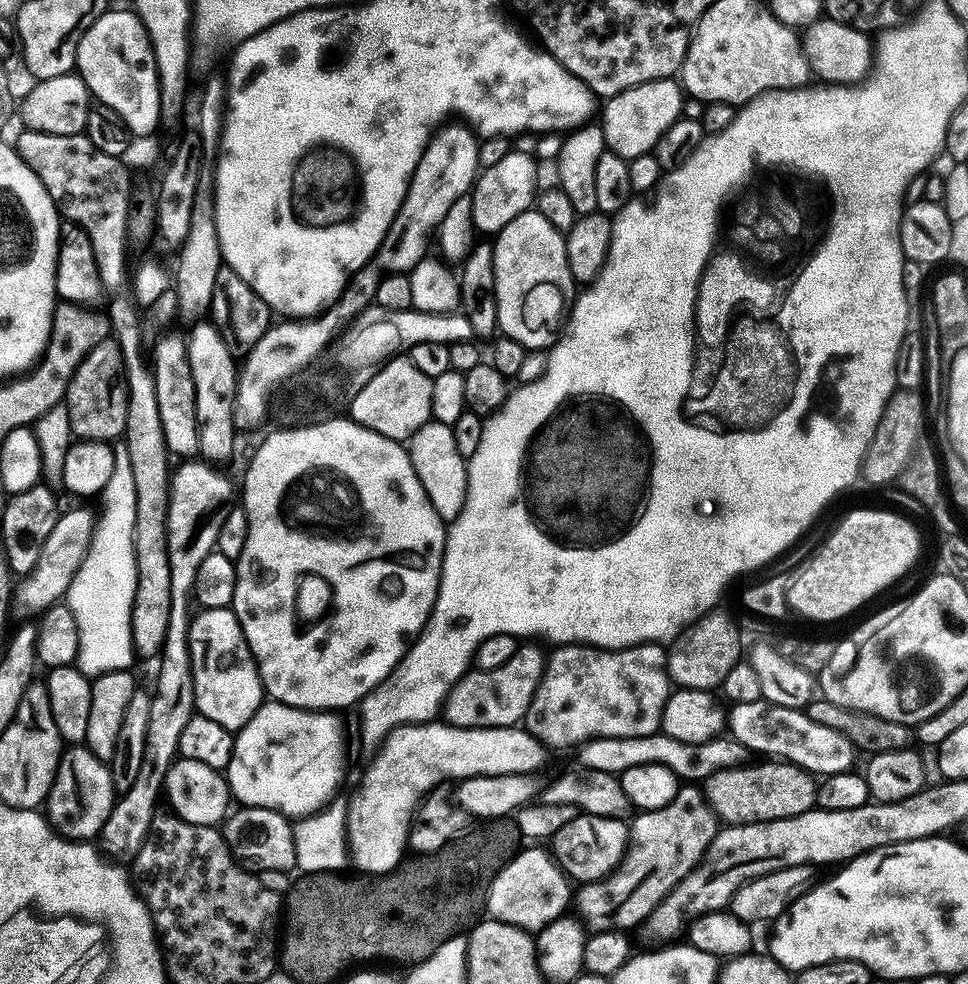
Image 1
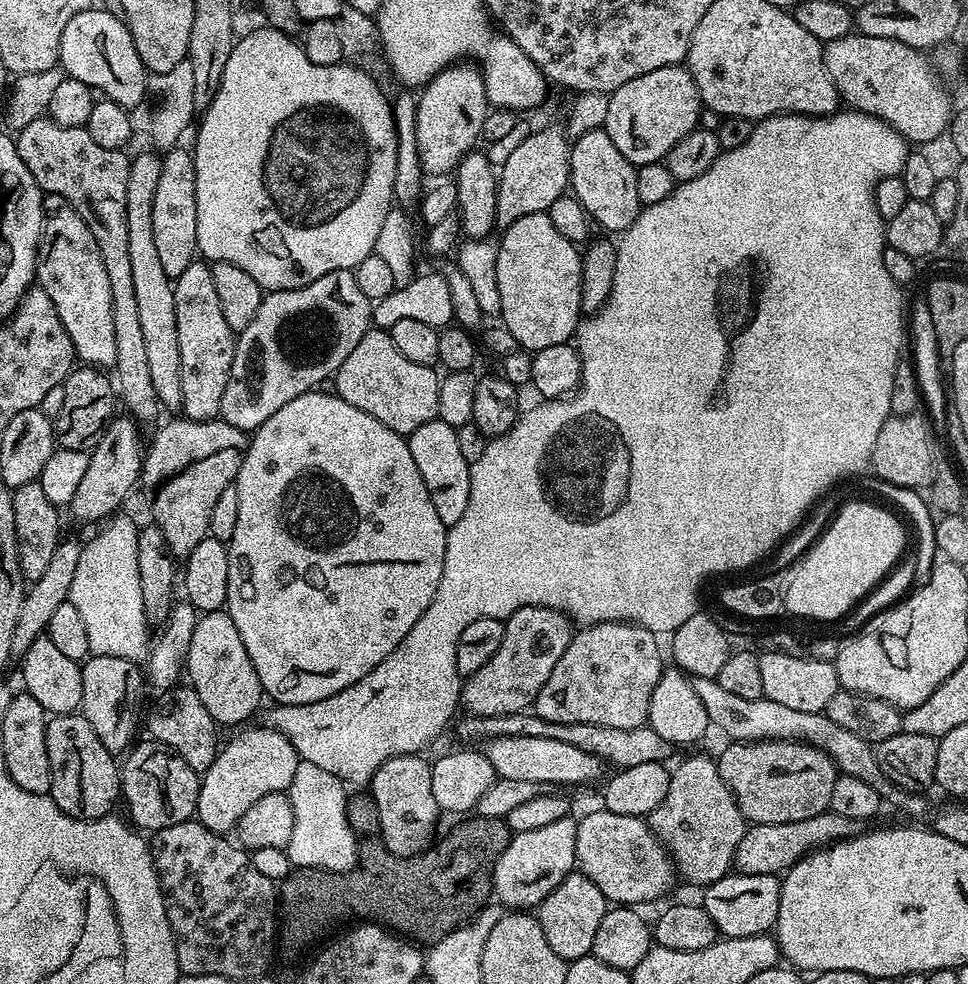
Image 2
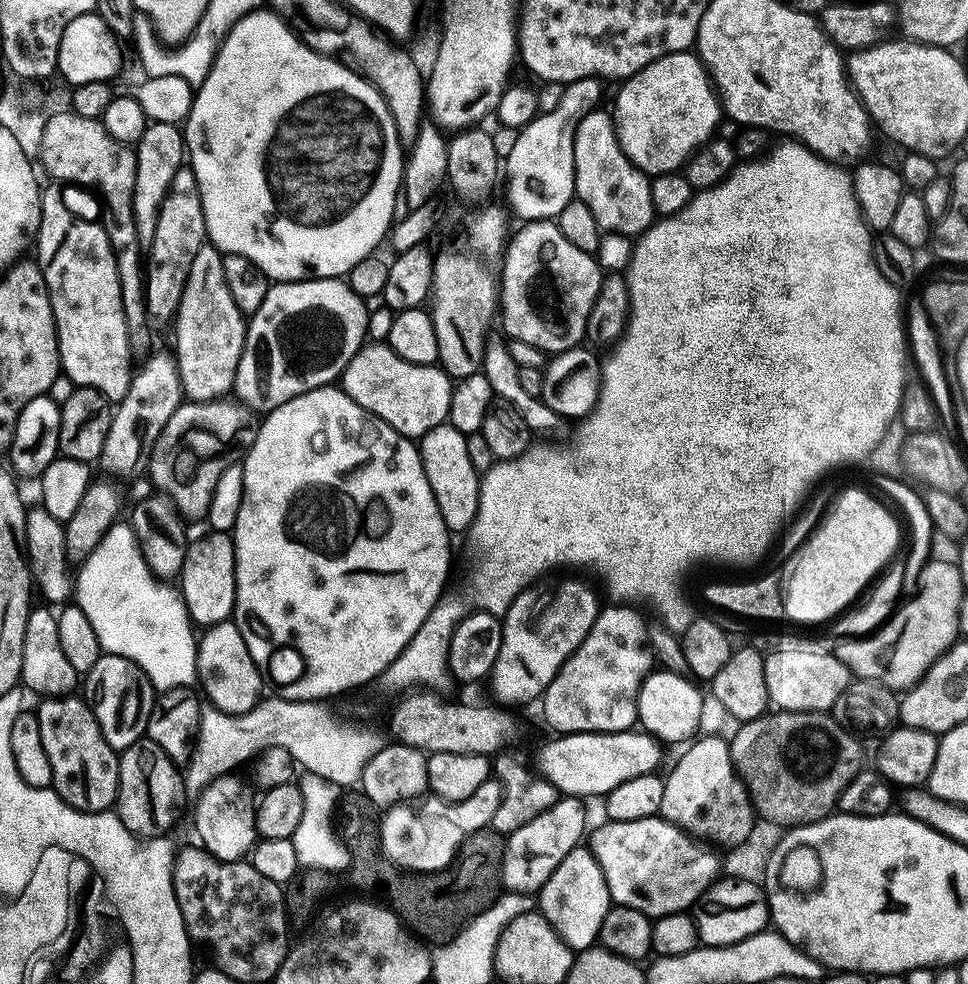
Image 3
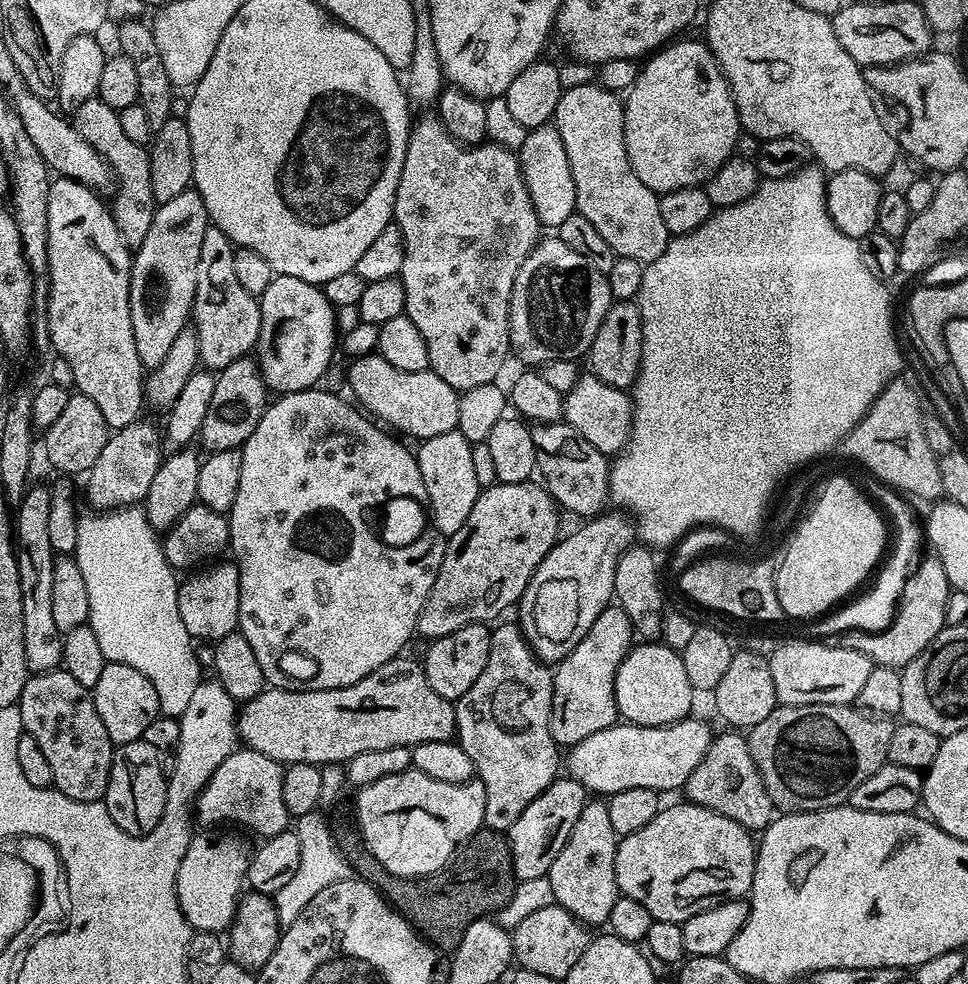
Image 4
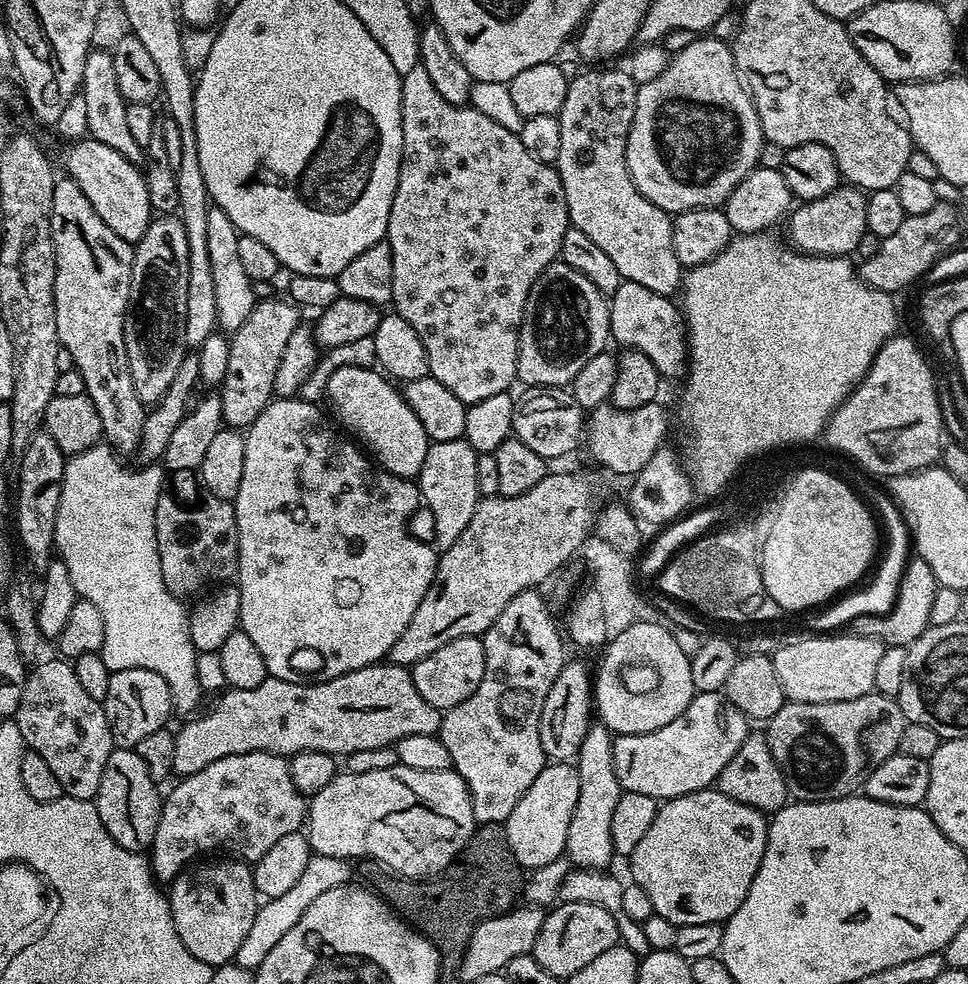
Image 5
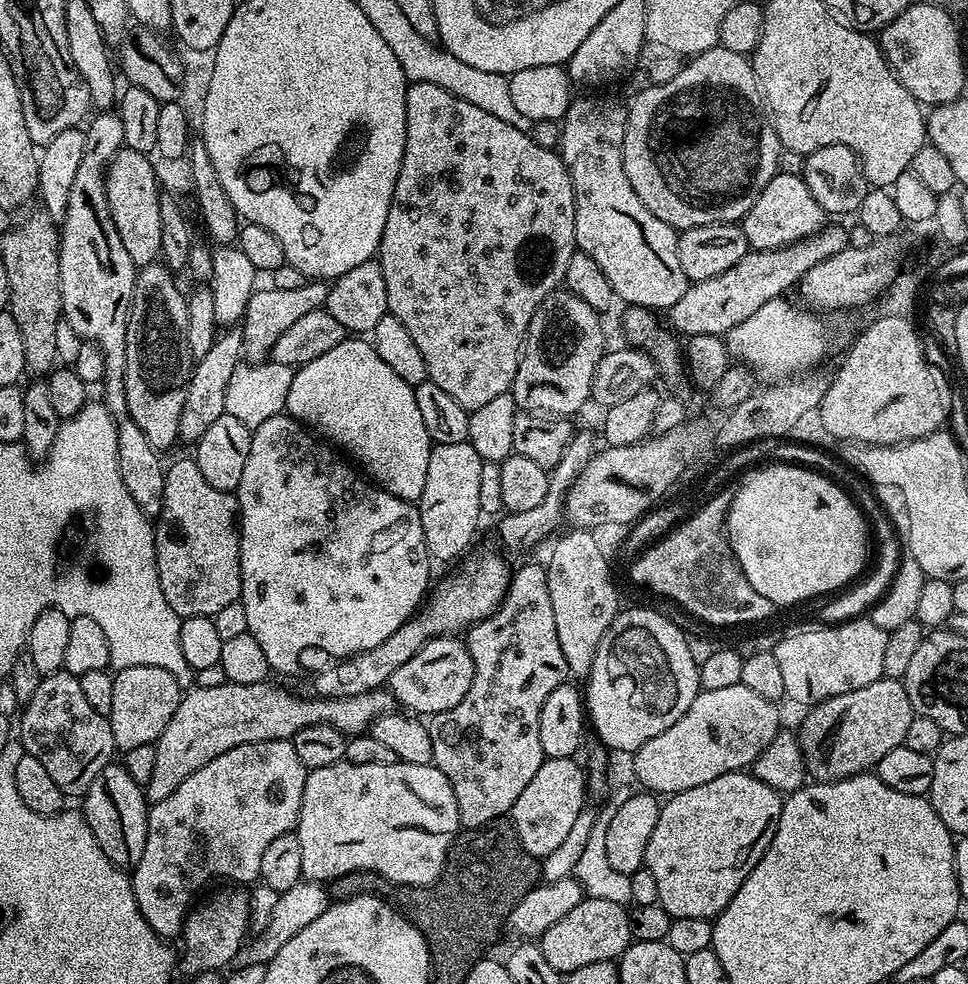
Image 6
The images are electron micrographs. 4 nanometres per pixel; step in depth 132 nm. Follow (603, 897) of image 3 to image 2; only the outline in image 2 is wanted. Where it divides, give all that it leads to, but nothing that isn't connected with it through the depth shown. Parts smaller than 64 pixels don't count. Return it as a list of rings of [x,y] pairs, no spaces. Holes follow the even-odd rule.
[[[579,870],[569,872],[568,877],[538,905],[538,919],[542,926],[542,934],[546,934],[546,942],[550,942],[554,954],[558,954],[558,958],[562,958],[565,962],[589,955],[594,946],[594,934],[598,934],[598,926],[609,907],[610,901],[604,897],[602,890],[598,890],[598,886],[594,886],[594,882],[590,882],[590,878],[586,878]]]

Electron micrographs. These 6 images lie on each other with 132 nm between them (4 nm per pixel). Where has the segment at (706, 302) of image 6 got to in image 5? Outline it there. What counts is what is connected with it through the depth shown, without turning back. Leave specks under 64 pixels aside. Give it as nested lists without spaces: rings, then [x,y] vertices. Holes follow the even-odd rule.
[[[841,186],[822,198],[801,203],[787,221],[788,236],[792,239],[791,247],[805,254],[851,257],[856,252],[858,242],[862,242],[864,233],[868,231],[867,201],[867,195],[861,189],[855,186]]]

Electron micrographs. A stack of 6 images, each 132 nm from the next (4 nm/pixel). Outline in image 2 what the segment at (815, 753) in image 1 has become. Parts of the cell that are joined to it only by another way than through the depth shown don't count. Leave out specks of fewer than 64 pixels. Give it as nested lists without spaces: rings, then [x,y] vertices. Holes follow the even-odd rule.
[[[701,676],[689,677],[694,694],[702,701],[709,722],[720,725],[727,731],[734,742],[744,743],[750,740],[799,740],[801,743],[812,744],[823,748],[824,752],[837,764],[837,769],[845,776],[859,778],[867,782],[877,791],[880,800],[888,805],[902,810],[914,818],[924,818],[930,812],[930,804],[923,793],[910,792],[896,786],[878,766],[875,749],[864,739],[858,738],[842,726],[829,720],[824,713],[793,710],[790,706],[779,705],[773,699],[760,697],[746,699],[728,693],[718,683],[715,677],[710,679]]]

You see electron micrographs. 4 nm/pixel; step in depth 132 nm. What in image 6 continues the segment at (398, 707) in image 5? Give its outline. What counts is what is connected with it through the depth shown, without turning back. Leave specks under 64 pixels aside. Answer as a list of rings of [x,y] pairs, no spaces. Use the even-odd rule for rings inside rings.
[[[273,682],[219,683],[208,684],[205,688],[192,686],[181,695],[174,718],[166,722],[166,730],[162,730],[155,743],[154,771],[150,773],[150,782],[146,786],[149,805],[174,794],[174,790],[194,774],[194,770],[202,770],[206,762],[235,747],[267,740],[291,740],[298,730],[315,724],[329,724],[345,734],[364,734],[374,721],[397,707],[396,699],[384,688],[348,698],[330,698],[315,694],[299,696]]]

